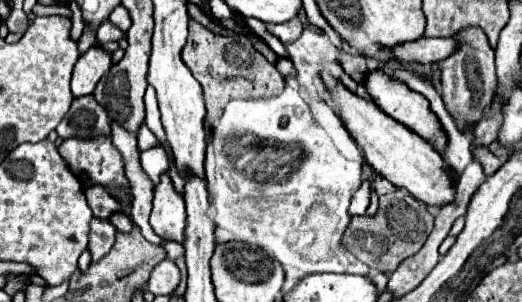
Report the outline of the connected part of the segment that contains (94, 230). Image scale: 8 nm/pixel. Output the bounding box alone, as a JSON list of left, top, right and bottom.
[89,219,117,261]

